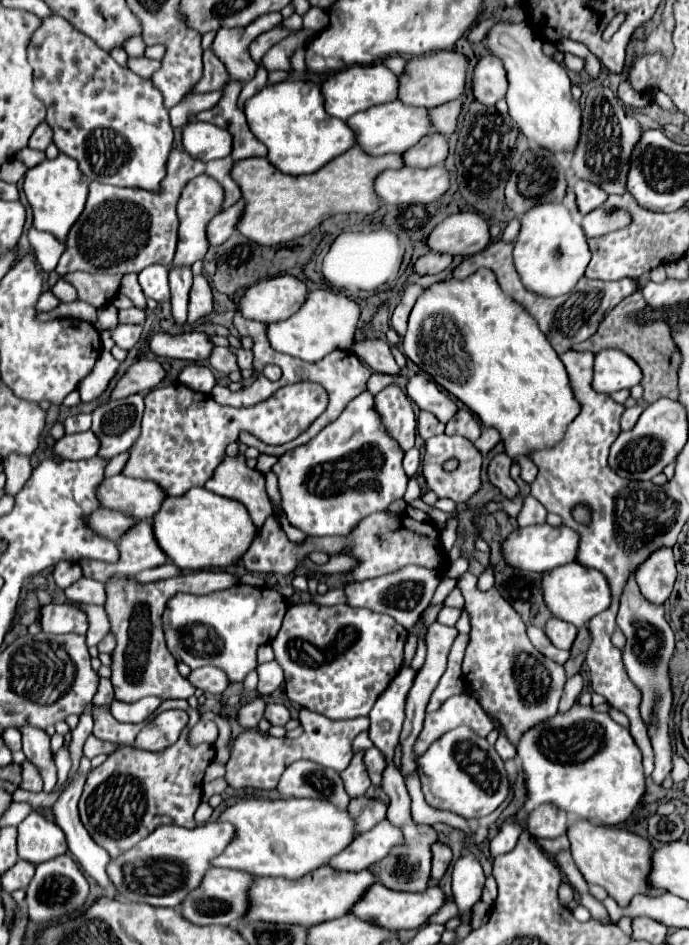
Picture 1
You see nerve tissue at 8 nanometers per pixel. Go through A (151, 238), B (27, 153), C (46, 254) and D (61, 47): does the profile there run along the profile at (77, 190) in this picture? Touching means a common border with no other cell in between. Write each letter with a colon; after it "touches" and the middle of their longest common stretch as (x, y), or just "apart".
A: touches (80, 215)
B: touches (37, 164)
C: touches (50, 234)
D: touches (77, 163)

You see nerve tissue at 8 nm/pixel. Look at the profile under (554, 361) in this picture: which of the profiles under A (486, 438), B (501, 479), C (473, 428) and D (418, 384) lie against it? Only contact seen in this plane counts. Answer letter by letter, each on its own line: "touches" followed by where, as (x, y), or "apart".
A: touches (495, 429)
B: touches (508, 455)
C: touches (474, 414)
D: touches (432, 378)

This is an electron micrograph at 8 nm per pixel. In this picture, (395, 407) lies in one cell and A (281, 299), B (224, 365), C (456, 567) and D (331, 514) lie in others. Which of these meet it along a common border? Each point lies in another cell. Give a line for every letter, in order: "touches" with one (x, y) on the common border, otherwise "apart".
A: apart
B: apart
C: apart
D: touches (388, 429)

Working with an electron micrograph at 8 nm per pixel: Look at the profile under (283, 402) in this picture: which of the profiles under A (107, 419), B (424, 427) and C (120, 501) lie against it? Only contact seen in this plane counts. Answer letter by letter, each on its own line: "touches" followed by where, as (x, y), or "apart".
A: touches (141, 422)
B: apart
C: touches (147, 479)

